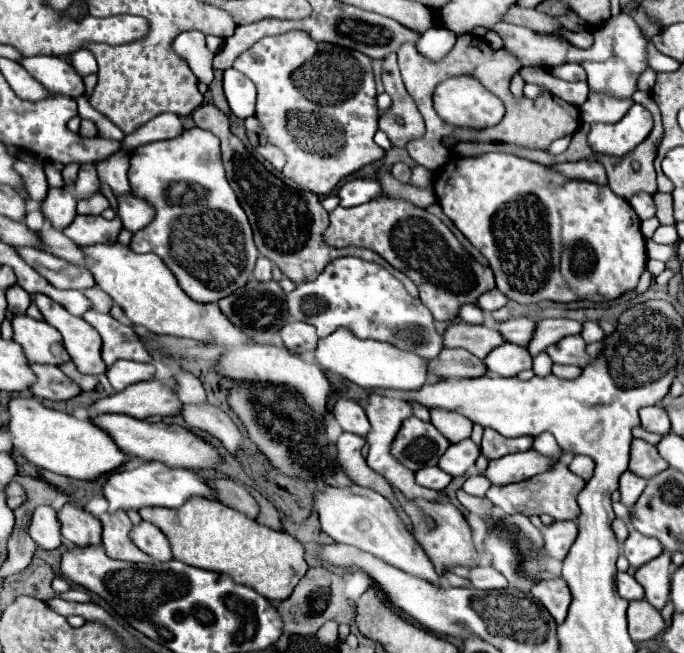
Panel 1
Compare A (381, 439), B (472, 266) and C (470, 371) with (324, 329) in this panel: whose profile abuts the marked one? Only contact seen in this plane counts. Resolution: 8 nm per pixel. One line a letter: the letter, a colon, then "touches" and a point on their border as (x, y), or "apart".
A: apart
B: touches (426, 307)
C: touches (437, 356)

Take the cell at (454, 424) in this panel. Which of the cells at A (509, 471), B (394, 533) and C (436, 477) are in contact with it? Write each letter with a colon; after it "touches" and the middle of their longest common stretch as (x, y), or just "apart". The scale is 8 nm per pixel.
A: apart
B: apart
C: apart

